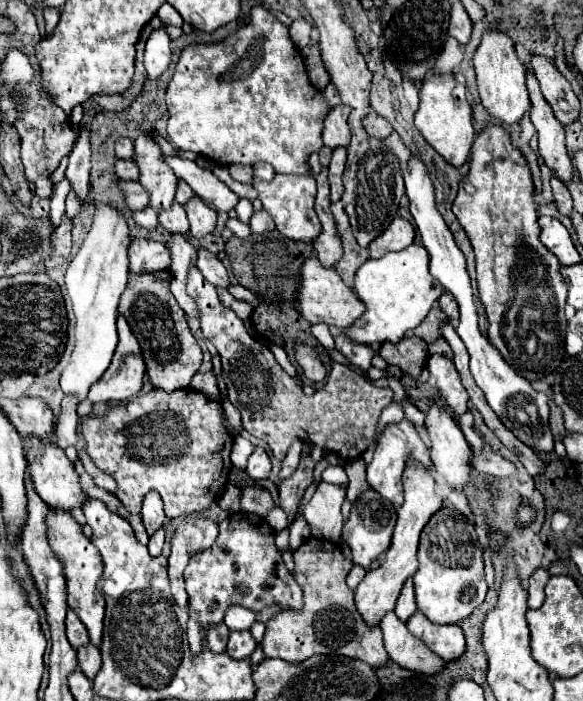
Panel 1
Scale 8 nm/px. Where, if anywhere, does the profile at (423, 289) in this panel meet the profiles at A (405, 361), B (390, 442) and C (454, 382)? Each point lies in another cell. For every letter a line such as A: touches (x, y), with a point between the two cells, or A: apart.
A: touches (398, 341)
B: apart
C: apart

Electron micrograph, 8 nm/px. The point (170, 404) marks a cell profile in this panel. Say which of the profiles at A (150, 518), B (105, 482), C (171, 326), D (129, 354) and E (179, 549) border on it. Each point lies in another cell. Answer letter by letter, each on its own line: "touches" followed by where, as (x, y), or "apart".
A: touches (160, 498)
B: touches (102, 470)
C: touches (170, 392)
D: touches (126, 400)
E: touches (193, 515)

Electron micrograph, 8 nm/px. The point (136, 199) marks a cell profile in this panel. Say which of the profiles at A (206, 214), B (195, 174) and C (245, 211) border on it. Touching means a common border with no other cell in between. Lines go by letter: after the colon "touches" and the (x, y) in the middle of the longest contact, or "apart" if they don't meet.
A: apart
B: apart
C: apart

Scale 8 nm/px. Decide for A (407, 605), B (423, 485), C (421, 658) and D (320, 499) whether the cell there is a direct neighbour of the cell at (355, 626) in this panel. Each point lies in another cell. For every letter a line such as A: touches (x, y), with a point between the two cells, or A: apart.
A: apart
B: touches (360, 612)
C: touches (383, 641)
D: touches (331, 541)

